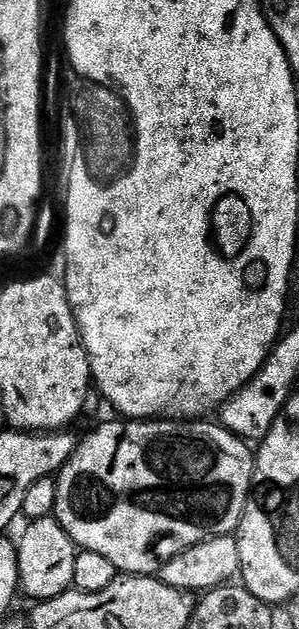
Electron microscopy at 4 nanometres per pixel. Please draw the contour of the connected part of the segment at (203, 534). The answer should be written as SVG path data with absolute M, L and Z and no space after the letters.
M118 420L122 422L106 422L103 426L98 426L90 435L87 436L83 442L77 443L76 449L70 455L70 459L66 461L66 465L58 471L56 475L56 498L54 500L53 518L62 526L64 532L74 541L75 547L82 550L91 550L92 552L100 552L100 556L105 556L107 560L112 560L115 571L121 572L126 576L154 576L161 571L163 562L169 558L174 558L180 552L184 552L190 546L195 546L198 542L205 542L207 538L211 537L215 532L222 536L230 536L237 531L238 522L242 519L242 509L246 506L246 496L250 492L250 481L254 475L254 460L255 455L252 450L249 450L247 443L239 438L237 434L226 429L225 426L219 424L217 421L206 422L210 420Z

